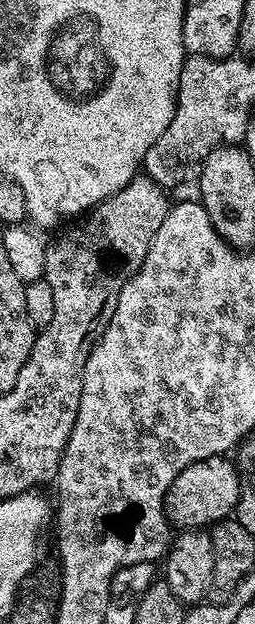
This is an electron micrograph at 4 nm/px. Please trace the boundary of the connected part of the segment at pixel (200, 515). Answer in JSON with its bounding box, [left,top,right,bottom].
[163,456,239,528]

